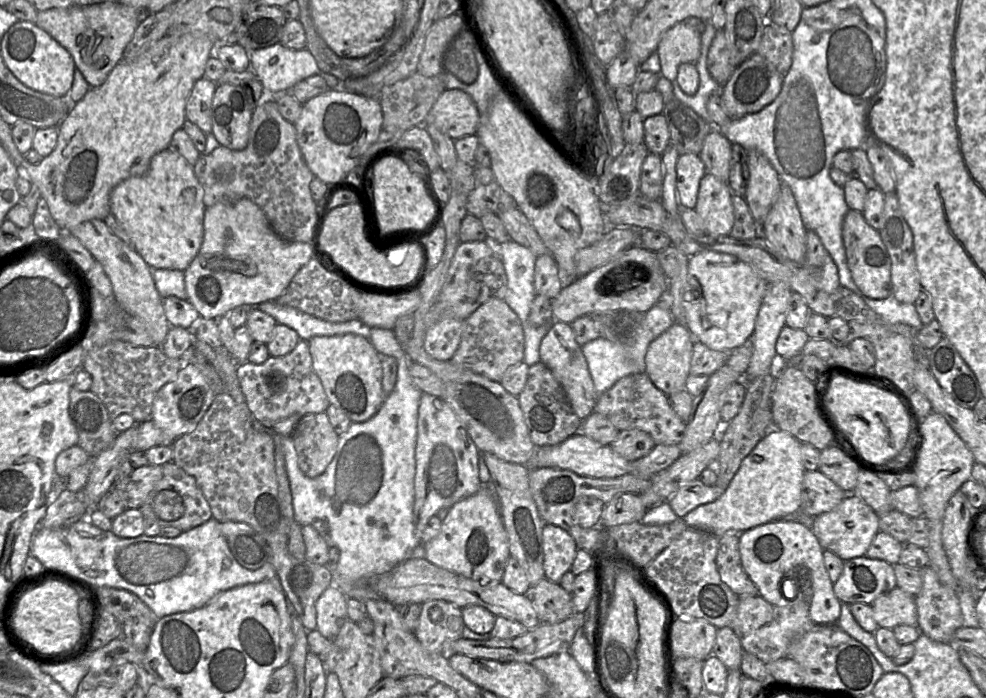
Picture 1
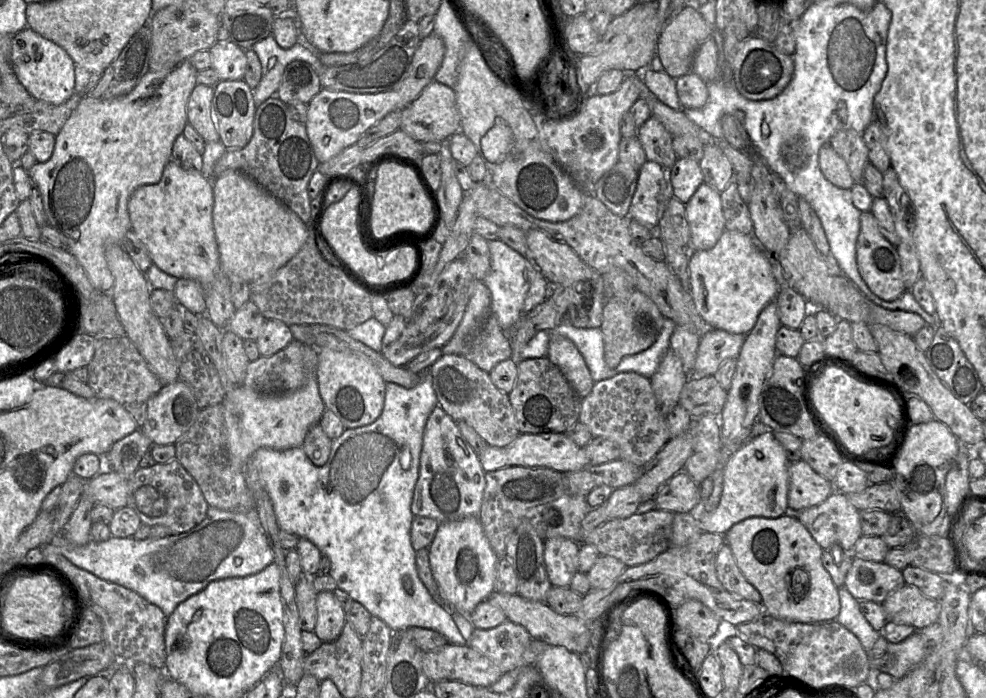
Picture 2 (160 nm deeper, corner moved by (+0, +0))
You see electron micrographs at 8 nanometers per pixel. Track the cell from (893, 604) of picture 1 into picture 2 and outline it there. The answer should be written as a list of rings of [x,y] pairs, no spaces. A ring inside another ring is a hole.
[[[904,583],[886,597],[882,606],[887,620],[912,625],[916,630],[938,622],[939,602],[925,596],[914,585]]]

